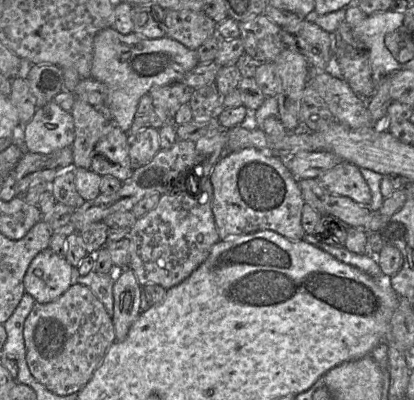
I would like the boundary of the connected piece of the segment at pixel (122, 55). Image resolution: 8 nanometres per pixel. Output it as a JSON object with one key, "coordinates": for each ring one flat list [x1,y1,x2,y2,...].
{"coordinates":[[112,28,104,29,96,34,93,40,93,60,91,65,91,78,100,81,107,88,106,105,112,114,112,121,123,132,128,132,142,96,149,93,153,87,165,86,182,81,184,76,199,64,196,50,190,50,178,41,168,36,149,39,132,32,123,35]]}

